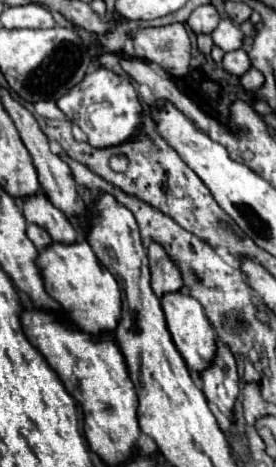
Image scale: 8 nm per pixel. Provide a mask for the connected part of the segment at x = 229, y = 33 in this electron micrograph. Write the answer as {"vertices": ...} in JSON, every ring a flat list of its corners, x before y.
{"vertices":[[221,19,221,23,217,25,217,31,213,31,211,39,213,39,213,45,221,47,225,53,243,47,243,33,239,31,239,27,233,25,231,19]]}

